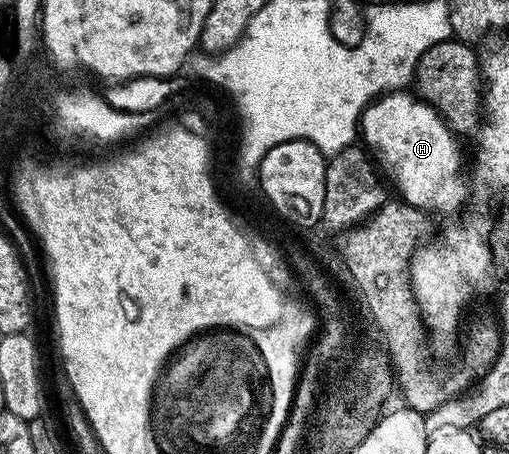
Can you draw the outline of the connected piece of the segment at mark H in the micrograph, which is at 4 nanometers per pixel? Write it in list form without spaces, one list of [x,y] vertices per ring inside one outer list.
[[[391,92],[375,98],[370,107],[362,113],[360,138],[373,151],[376,158],[378,153],[377,161],[385,177],[391,183],[394,181],[398,185],[397,193],[404,203],[417,206],[427,212],[439,210],[442,214],[450,214],[465,204],[466,178],[462,175],[462,150],[458,147],[459,139],[446,125],[446,121],[421,98],[410,92]]]

